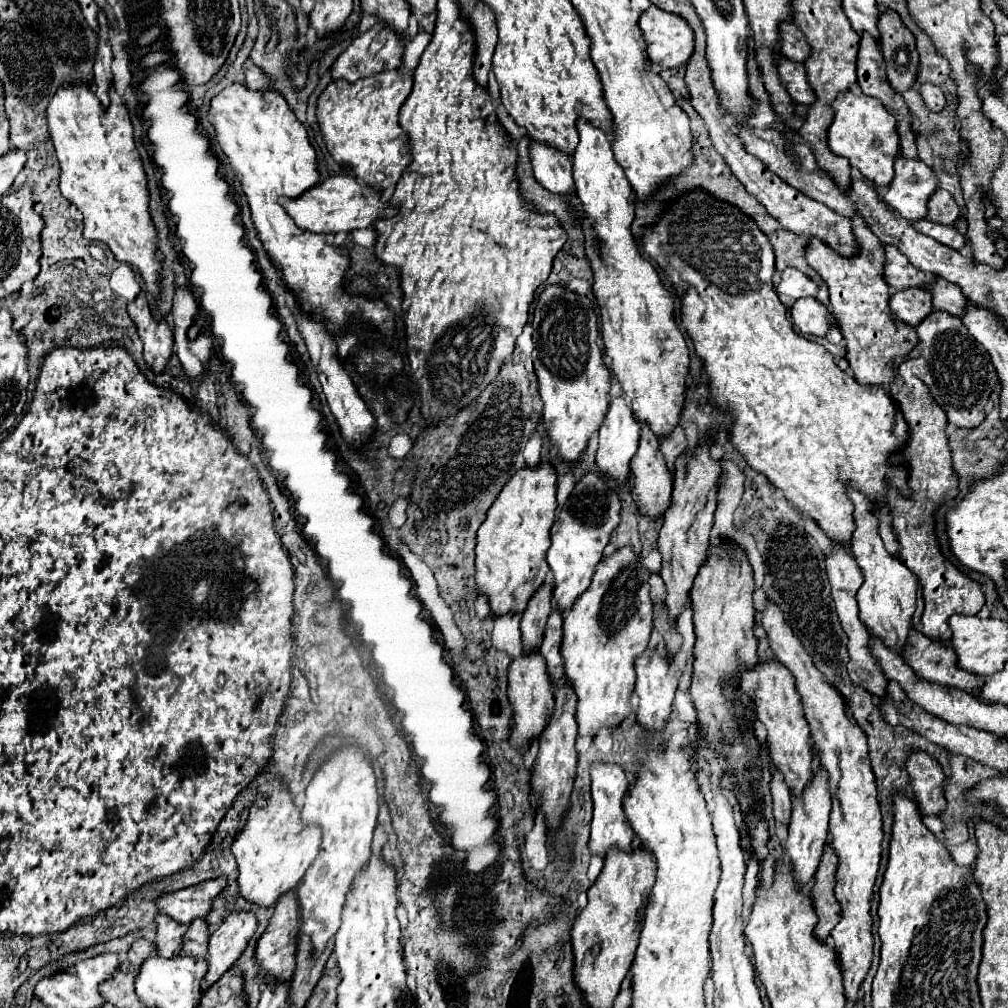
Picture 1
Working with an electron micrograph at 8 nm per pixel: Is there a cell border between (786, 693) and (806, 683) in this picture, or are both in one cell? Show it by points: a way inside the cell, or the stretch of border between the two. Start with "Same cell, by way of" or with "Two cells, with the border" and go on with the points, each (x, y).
Two cells, with the border (776, 659), (794, 677), (797, 691), (801, 696), (805, 717), (807, 723), (809, 723), (812, 746), (814, 746), (815, 753), (817, 754), (817, 763)

